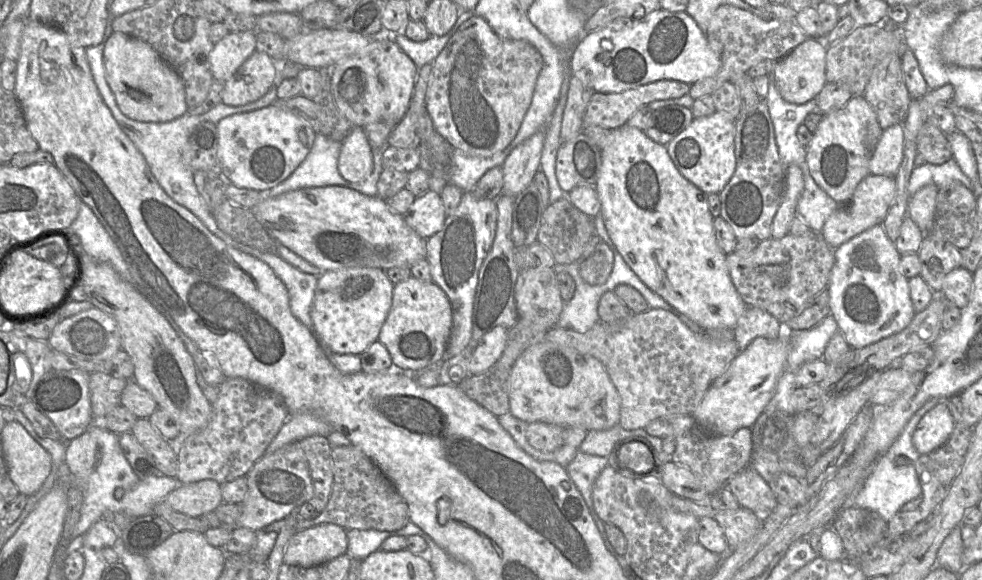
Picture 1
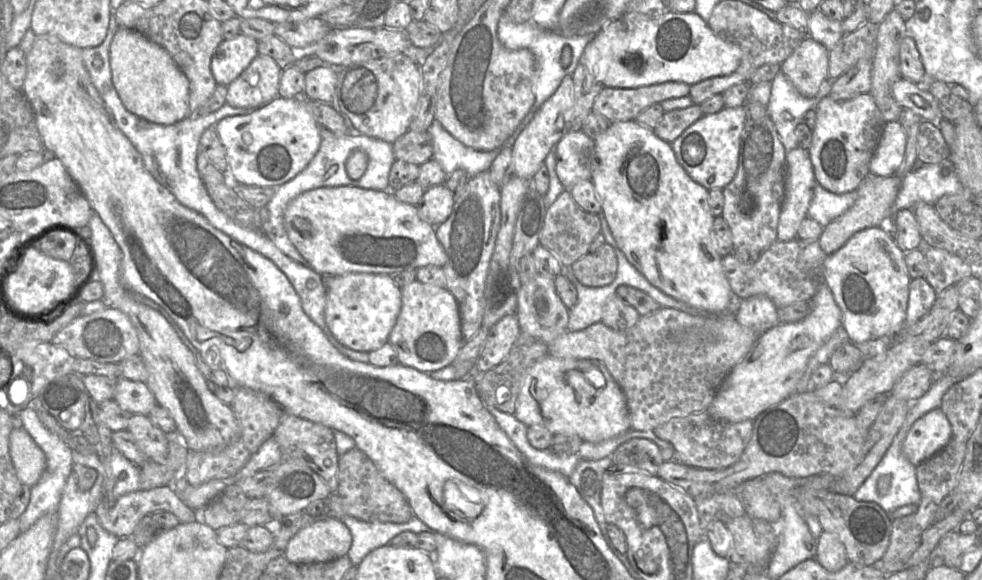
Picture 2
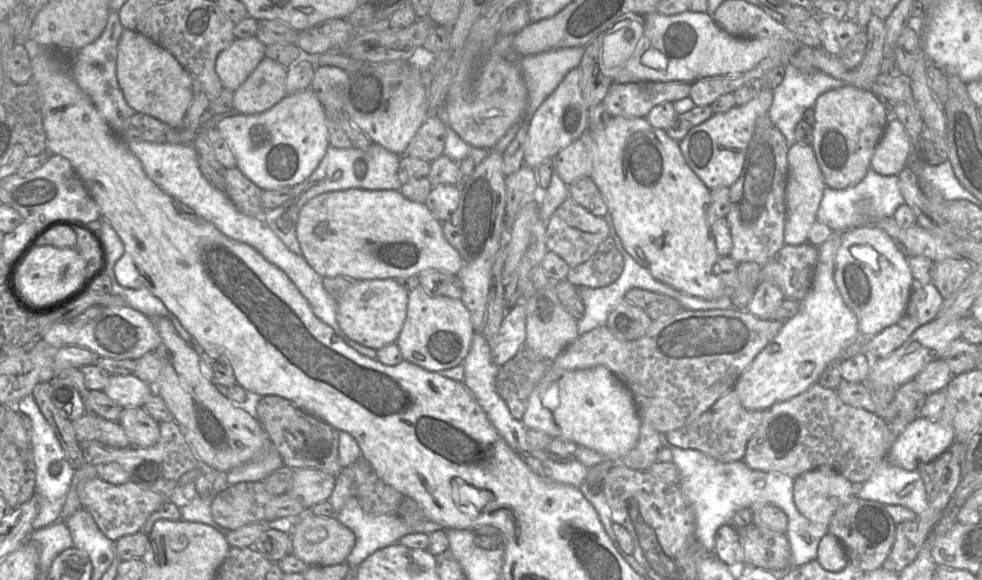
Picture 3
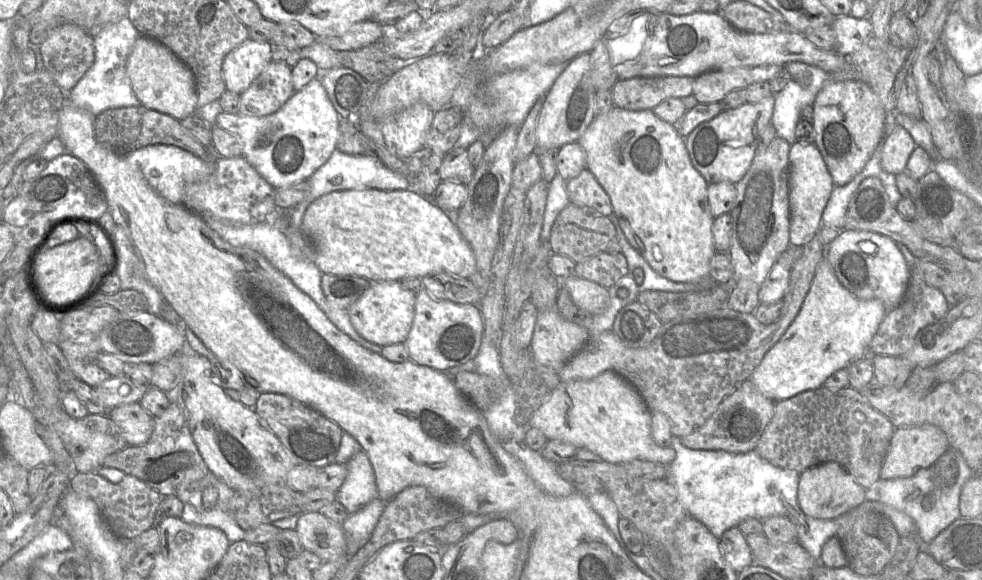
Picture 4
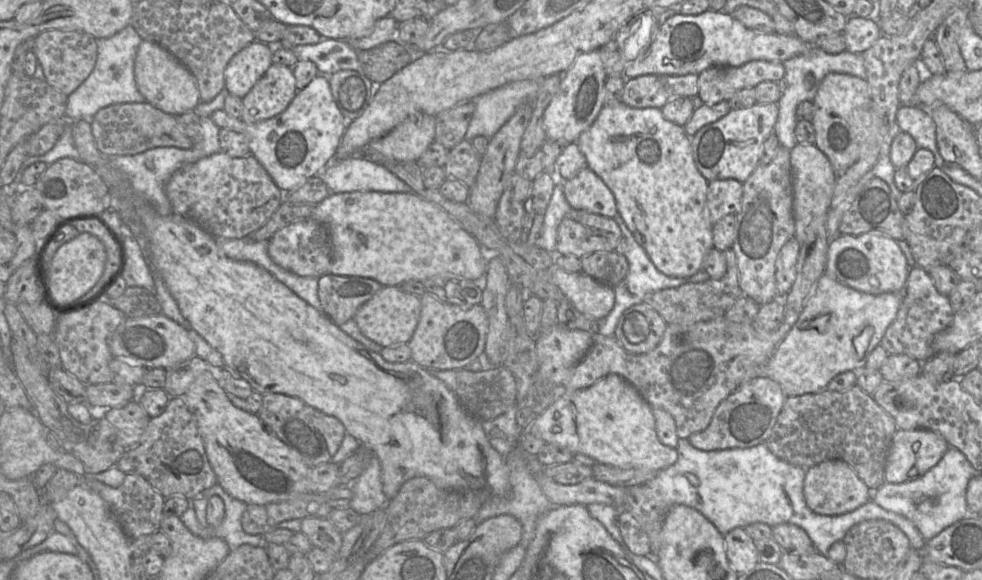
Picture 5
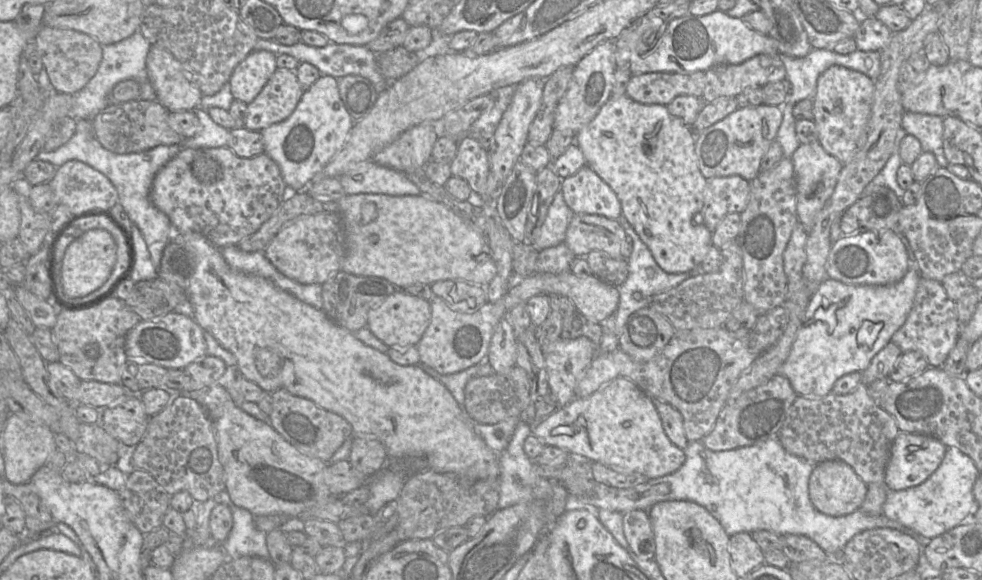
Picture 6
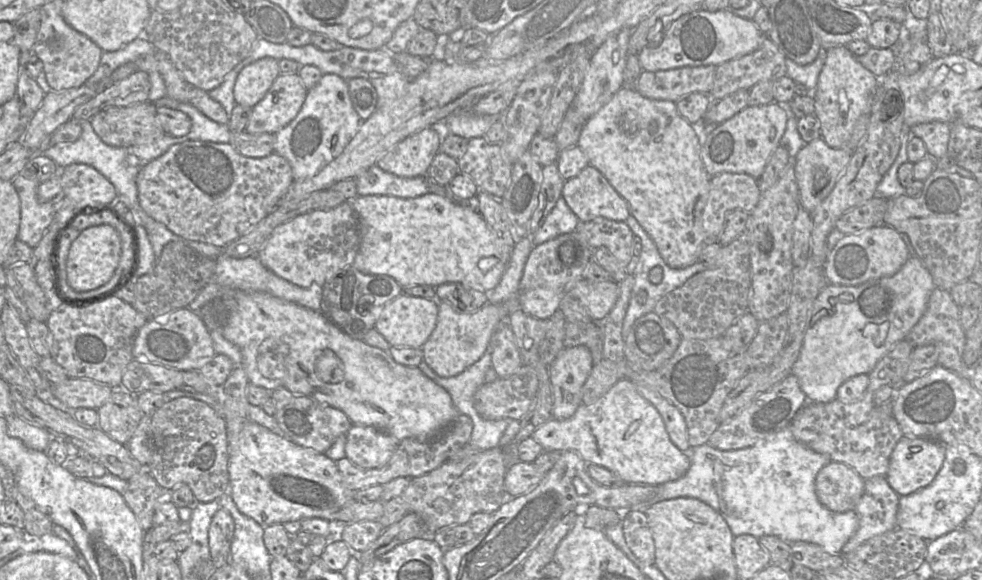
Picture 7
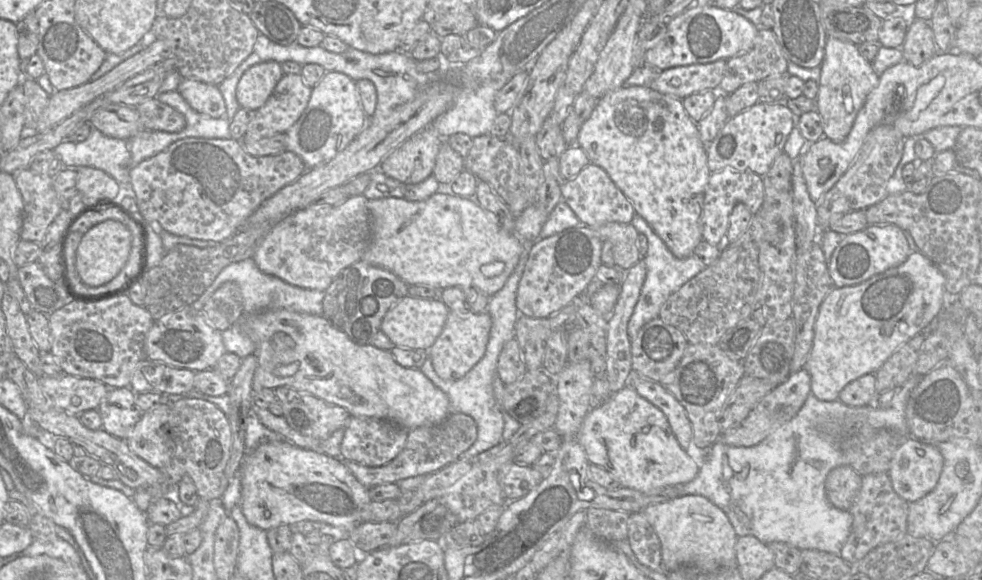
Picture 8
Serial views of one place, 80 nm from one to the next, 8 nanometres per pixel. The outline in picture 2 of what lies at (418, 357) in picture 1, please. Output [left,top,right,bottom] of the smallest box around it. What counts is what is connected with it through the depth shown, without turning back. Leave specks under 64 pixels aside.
[388,280,463,373]

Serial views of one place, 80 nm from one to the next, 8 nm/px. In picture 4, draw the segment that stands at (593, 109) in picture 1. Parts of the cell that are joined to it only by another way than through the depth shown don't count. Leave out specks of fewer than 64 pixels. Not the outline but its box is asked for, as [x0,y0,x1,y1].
[611,77,693,111]

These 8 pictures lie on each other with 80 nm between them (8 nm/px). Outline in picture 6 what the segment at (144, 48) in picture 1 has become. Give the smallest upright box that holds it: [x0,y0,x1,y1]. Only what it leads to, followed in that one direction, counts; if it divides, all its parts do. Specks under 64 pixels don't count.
[146,45,203,112]

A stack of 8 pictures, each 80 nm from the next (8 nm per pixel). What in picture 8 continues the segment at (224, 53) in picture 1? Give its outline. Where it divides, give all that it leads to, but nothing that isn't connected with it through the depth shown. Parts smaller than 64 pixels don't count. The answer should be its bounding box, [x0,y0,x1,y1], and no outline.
[236,61,283,110]

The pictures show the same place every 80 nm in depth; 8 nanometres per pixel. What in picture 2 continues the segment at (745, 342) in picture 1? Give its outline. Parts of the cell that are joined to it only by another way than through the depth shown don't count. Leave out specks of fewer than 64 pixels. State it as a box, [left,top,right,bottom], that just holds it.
[734,295,780,335]

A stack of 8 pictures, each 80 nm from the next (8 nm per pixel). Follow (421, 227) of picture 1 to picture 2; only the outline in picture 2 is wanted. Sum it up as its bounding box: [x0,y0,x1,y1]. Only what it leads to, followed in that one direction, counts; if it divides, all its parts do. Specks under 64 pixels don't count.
[416,184,455,227]

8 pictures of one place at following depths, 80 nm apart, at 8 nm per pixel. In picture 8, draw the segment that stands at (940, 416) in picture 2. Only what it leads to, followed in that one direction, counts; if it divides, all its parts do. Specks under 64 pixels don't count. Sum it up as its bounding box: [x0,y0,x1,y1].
[888,437,944,502]

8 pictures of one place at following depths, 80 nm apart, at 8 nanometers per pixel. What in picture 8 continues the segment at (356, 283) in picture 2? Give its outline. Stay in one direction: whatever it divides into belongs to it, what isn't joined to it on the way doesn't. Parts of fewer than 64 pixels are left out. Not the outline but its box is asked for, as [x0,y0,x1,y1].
[381,296,449,350]

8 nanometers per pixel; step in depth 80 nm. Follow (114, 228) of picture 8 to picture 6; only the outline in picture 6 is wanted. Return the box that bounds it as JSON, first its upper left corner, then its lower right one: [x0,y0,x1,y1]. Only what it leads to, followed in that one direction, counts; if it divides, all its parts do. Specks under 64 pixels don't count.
[55,229,117,301]

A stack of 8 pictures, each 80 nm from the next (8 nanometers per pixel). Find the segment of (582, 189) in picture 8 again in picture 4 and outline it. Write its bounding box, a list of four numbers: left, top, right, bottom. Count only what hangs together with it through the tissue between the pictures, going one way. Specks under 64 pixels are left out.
[567,170,613,217]

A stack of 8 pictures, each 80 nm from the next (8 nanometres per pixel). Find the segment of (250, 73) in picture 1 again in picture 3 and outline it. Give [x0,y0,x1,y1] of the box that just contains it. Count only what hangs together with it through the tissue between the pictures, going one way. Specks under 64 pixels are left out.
[233,56,287,114]

